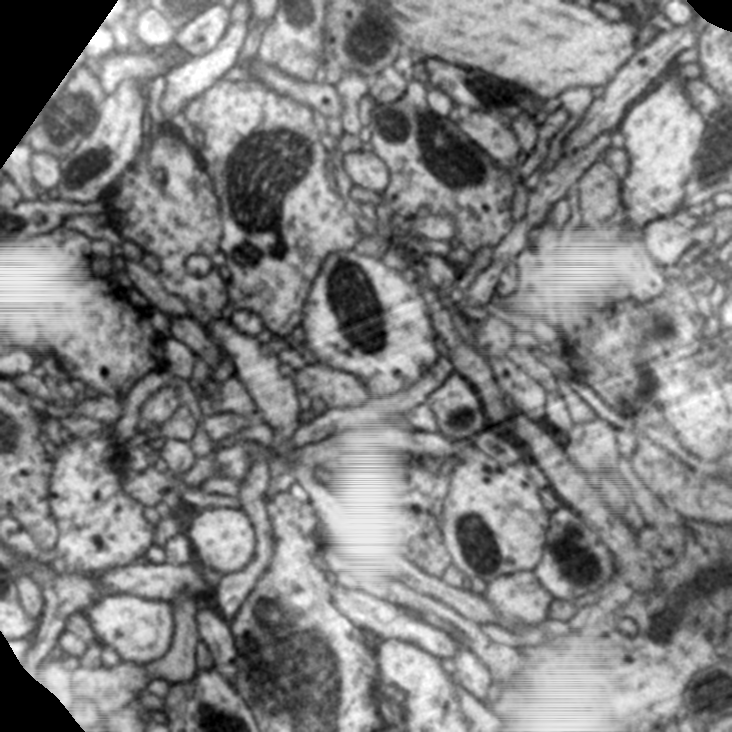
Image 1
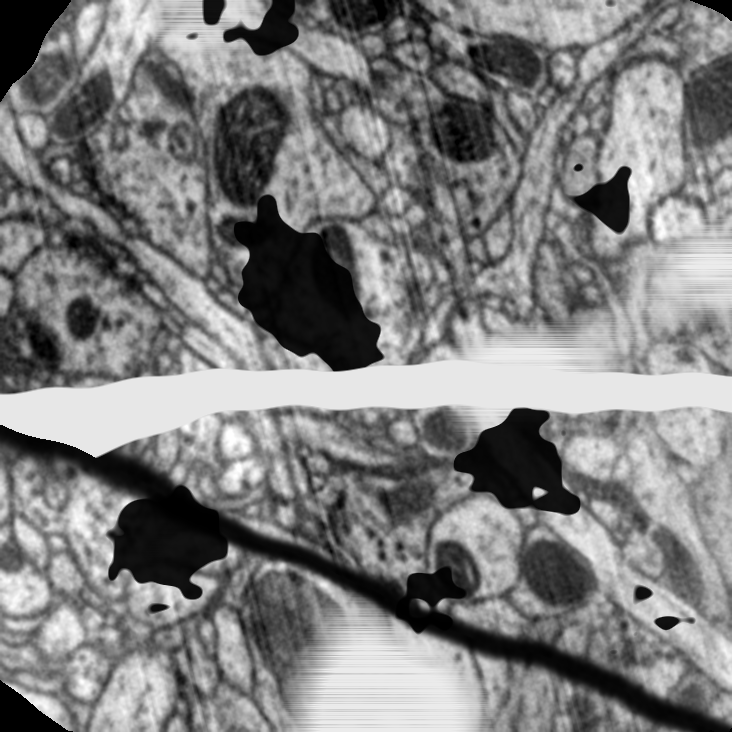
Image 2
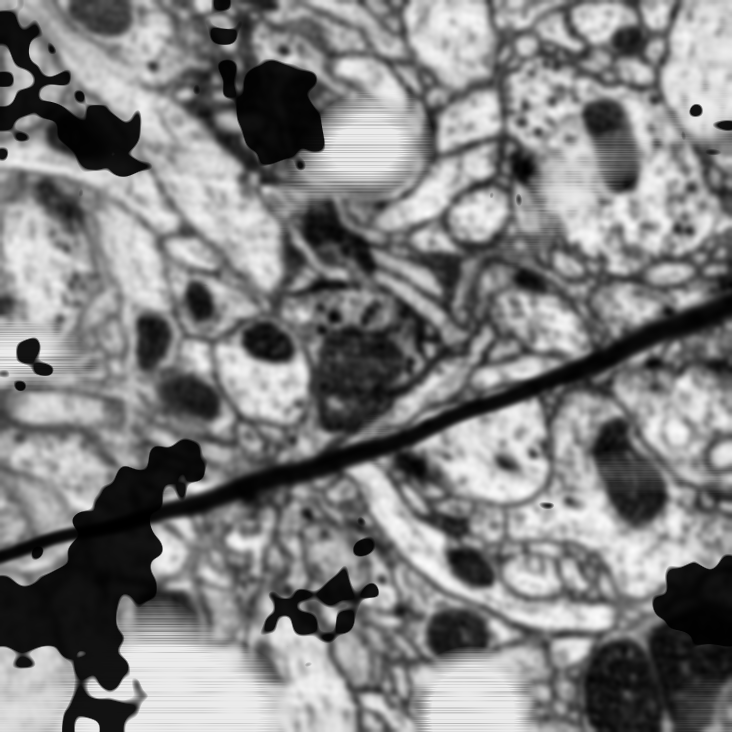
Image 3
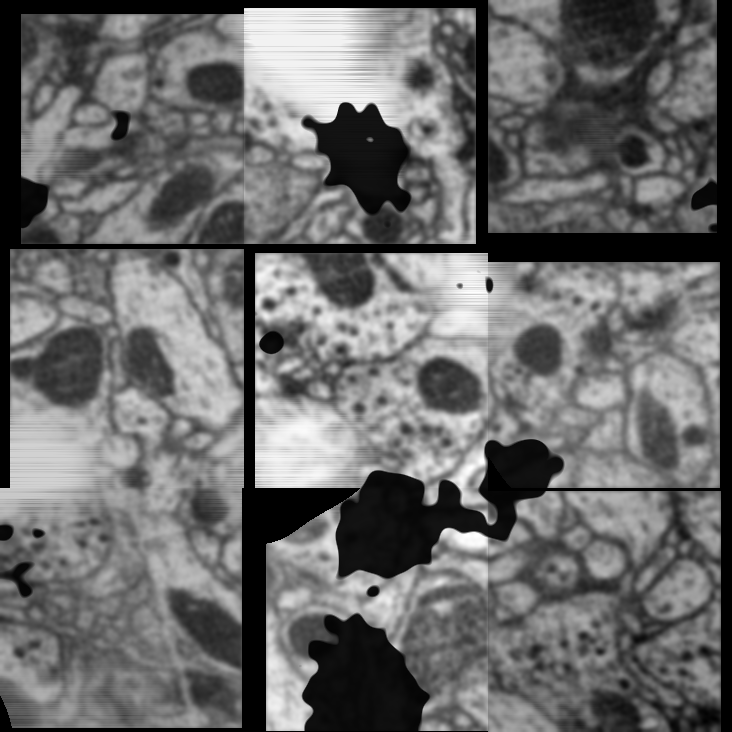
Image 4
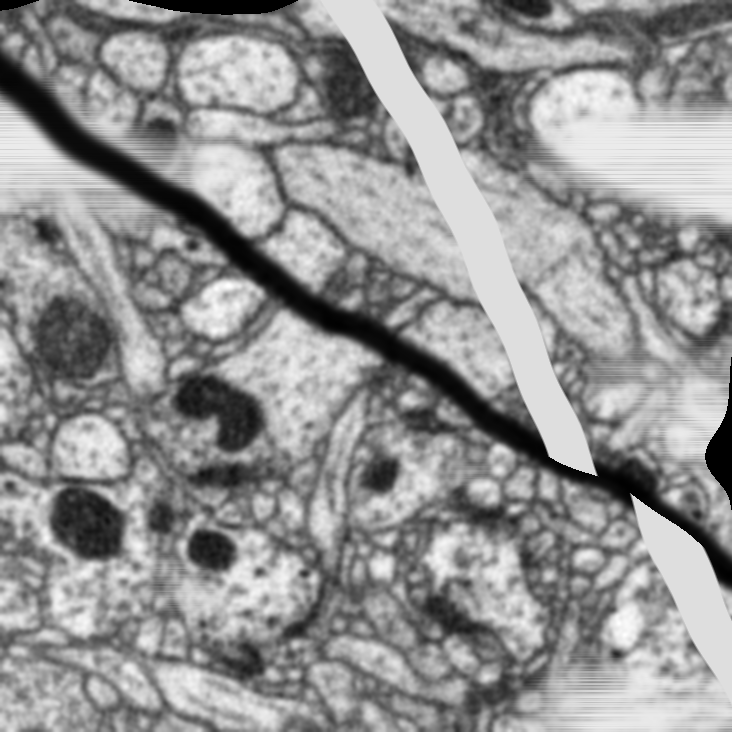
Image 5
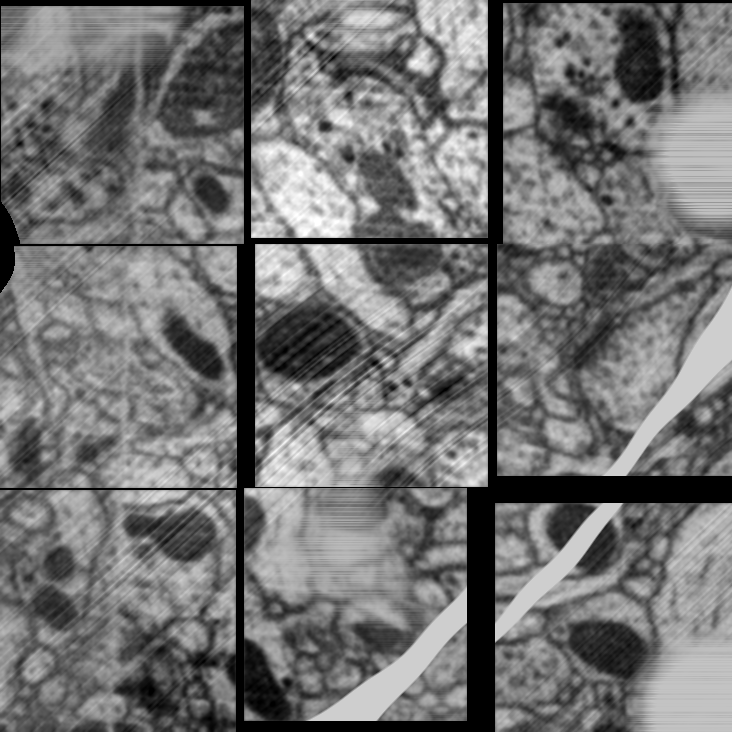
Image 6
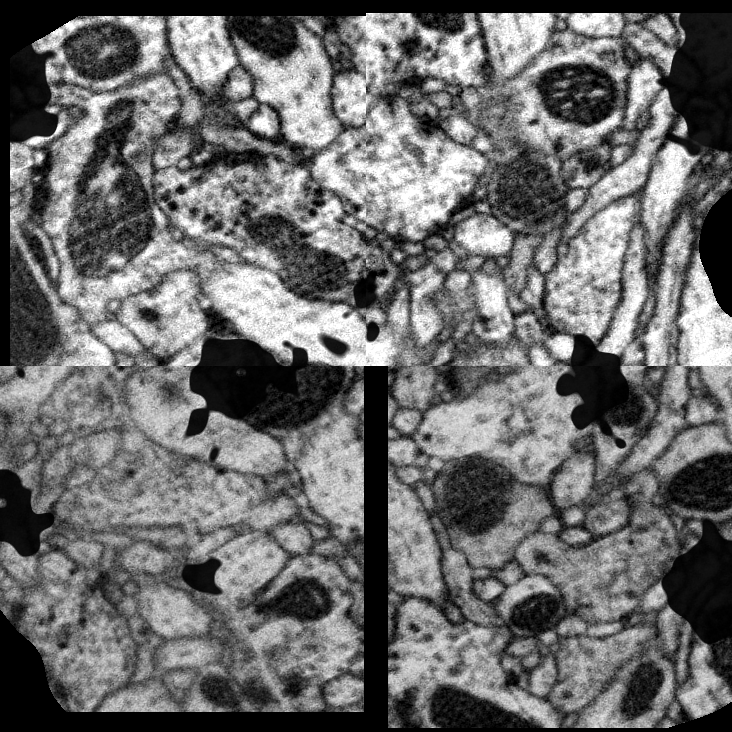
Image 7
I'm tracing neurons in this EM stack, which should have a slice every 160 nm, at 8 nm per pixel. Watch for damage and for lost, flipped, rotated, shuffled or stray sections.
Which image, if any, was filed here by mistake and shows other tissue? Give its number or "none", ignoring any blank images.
5

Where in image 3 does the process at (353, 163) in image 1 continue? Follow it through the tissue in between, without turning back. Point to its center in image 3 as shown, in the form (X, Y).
(531, 584)

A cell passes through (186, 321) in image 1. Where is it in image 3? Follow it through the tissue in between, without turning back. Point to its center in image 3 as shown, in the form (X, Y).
(530, 369)

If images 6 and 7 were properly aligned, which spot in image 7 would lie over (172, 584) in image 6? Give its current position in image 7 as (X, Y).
(319, 647)

